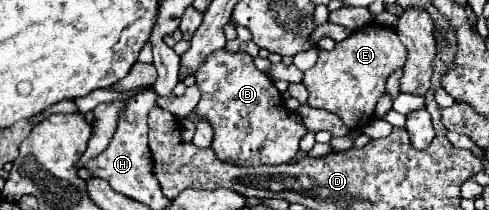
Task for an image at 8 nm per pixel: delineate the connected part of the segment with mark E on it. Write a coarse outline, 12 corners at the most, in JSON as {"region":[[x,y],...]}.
{"region":[[376,22],[320,50],[308,104],[350,130],[374,118],[408,50]]}

